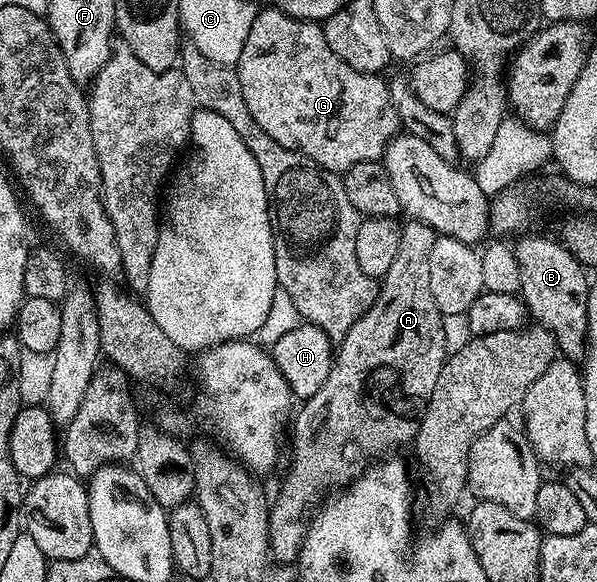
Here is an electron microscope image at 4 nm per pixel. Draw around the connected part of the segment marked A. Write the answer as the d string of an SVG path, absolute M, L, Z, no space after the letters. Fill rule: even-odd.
M400 233L397 257L393 259L393 264L389 264L389 272L385 272L378 283L379 295L376 298L374 295L373 301L362 311L347 335L338 339L325 384L321 384L321 388L317 388L317 392L300 405L303 406L300 410L298 407L294 411L289 426L291 467L279 486L275 502L273 498L270 503L267 515L270 553L274 557L276 554L283 562L294 563L298 559L299 549L307 536L309 519L326 494L333 493L338 486L347 488L362 479L365 471L374 463L371 462L374 458L406 442L408 445L419 431L419 418L416 416L422 415L423 409L427 407L429 396L433 396L433 388L437 384L437 376L441 376L441 368L449 357L447 330L443 327L445 316L439 311L439 305L433 300L433 292L429 288L429 264L431 253L437 249L437 238L434 233L422 233Z

